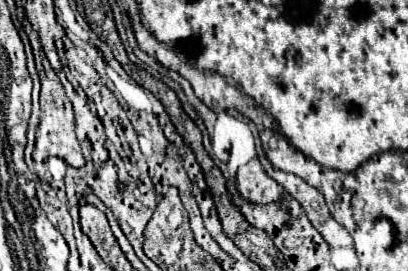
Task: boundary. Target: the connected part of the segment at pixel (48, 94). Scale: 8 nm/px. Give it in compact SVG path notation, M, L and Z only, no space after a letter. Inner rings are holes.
M42 79L44 87L40 91L40 125L38 125L38 131L36 131L36 149L34 149L34 159L36 161L44 161L52 155L56 157L62 157L68 165L72 167L84 167L84 157L82 157L82 151L80 151L80 145L78 145L78 139L75 134L75 121L73 108L64 93L64 87L62 83L56 83L54 79Z

